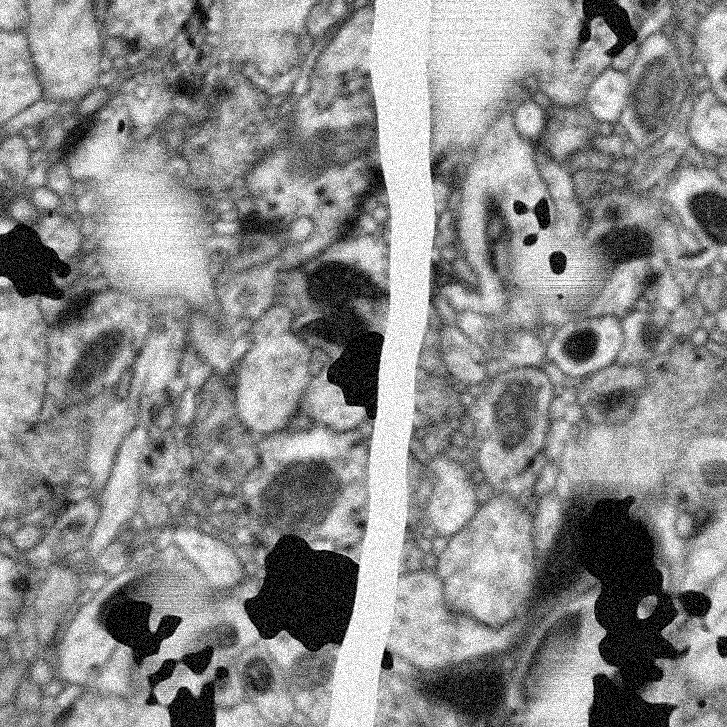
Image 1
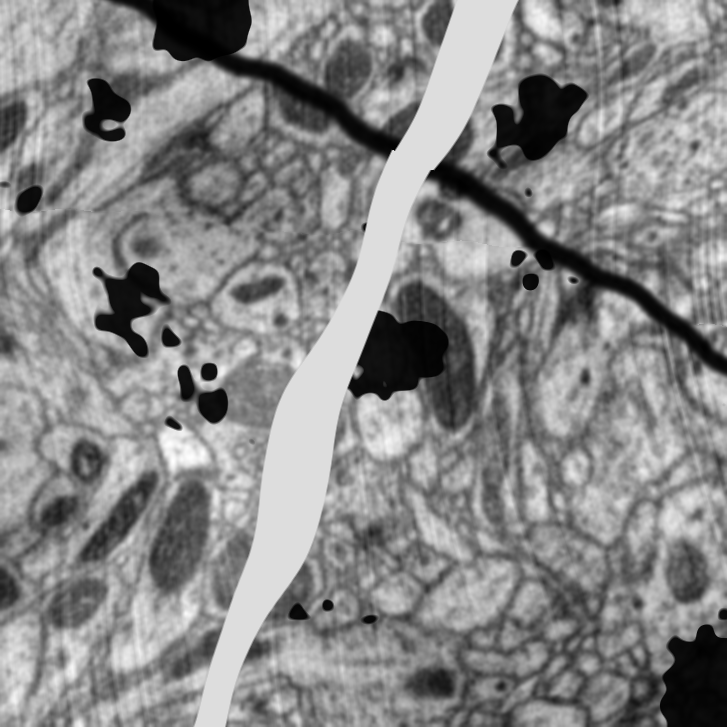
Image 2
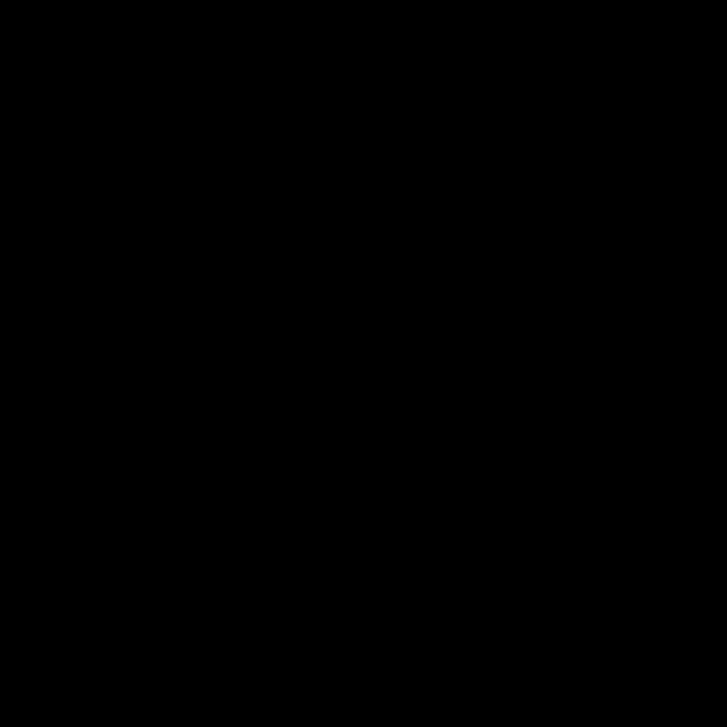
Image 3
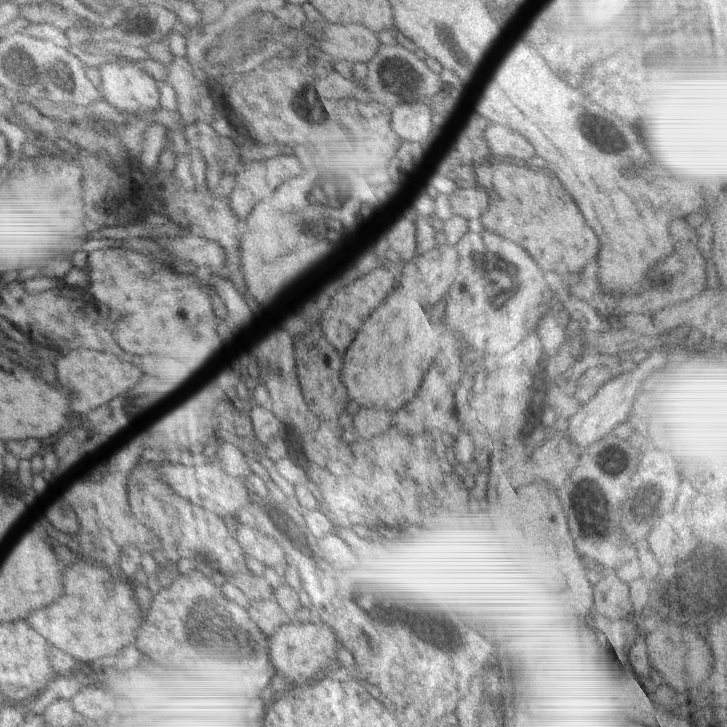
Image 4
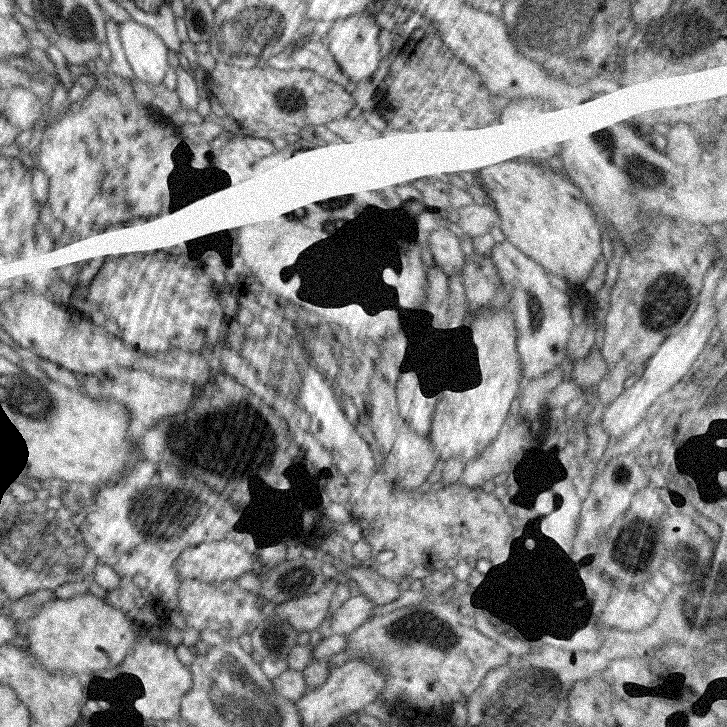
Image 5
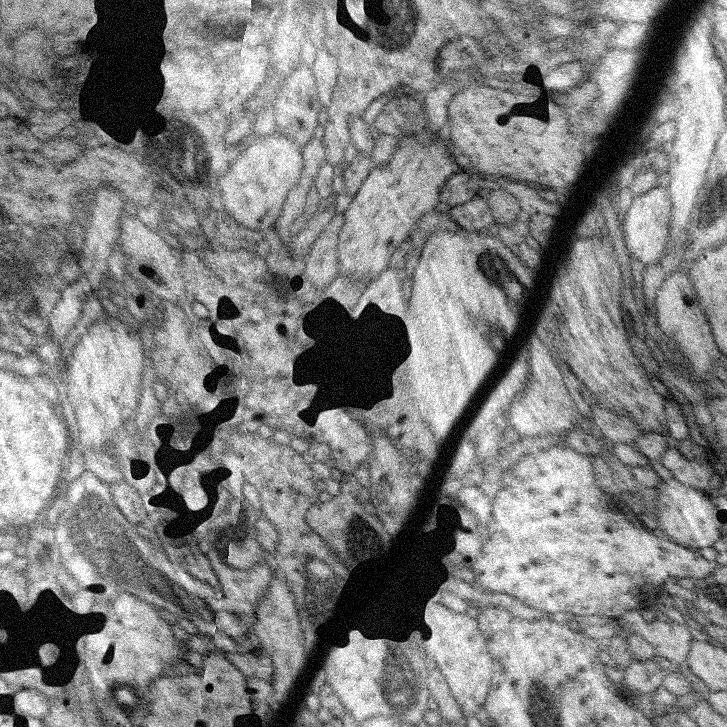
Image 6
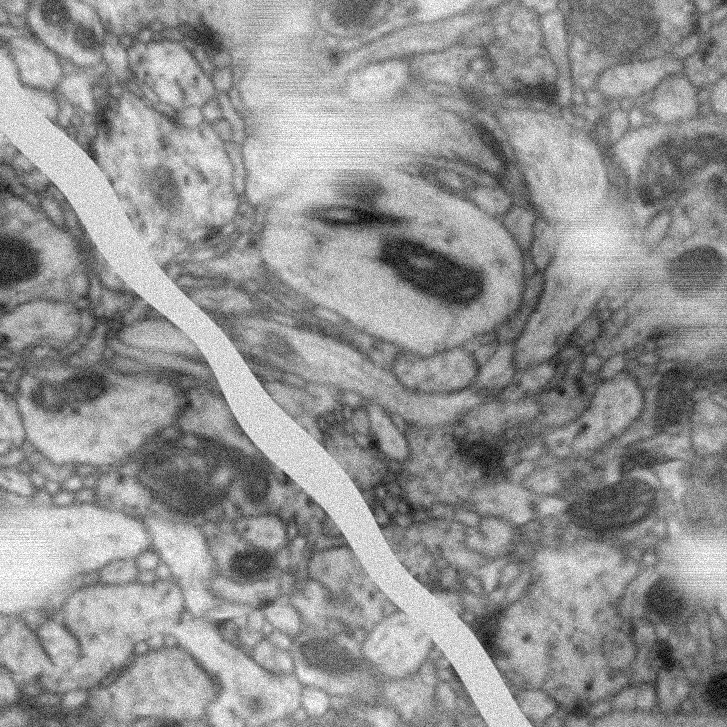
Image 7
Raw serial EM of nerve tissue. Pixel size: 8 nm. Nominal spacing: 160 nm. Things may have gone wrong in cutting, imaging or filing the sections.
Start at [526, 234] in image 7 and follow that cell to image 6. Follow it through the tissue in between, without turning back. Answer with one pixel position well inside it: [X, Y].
[475, 216]

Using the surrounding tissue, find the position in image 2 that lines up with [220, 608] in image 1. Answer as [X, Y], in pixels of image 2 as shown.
[160, 480]

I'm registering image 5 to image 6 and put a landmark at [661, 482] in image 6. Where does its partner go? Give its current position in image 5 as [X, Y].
[187, 75]

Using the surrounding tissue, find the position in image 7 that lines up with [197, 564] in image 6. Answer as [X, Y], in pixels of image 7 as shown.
[257, 598]

